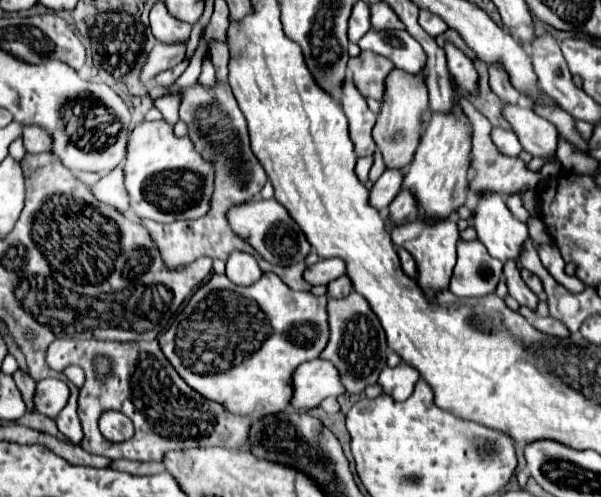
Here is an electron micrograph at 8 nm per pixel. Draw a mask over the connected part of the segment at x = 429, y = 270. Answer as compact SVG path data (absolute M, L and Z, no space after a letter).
M415 220L407 226L397 226L391 230L391 238L399 248L405 248L417 262L417 284L423 290L425 298L433 302L441 290L449 286L449 274L455 266L455 244L459 240L459 230L453 220L439 220L439 222L423 222Z

